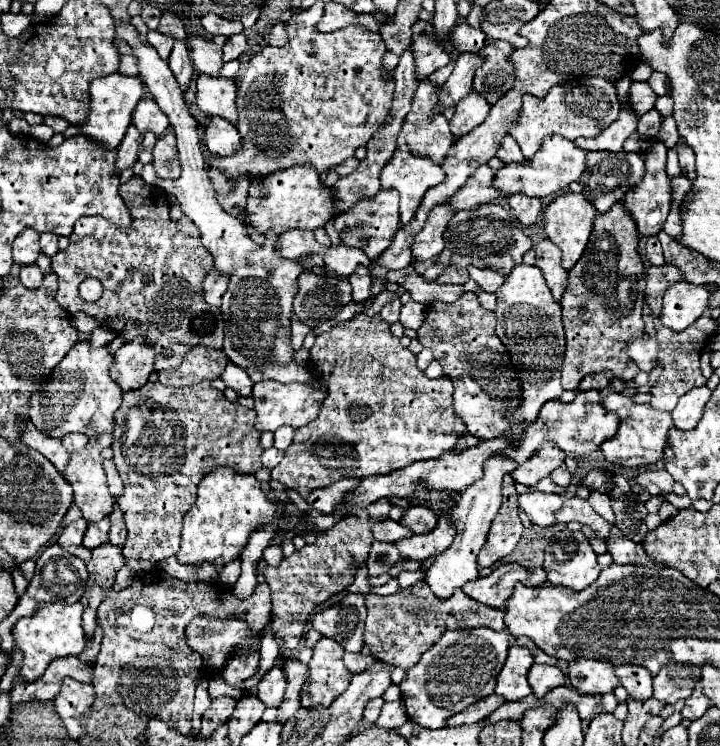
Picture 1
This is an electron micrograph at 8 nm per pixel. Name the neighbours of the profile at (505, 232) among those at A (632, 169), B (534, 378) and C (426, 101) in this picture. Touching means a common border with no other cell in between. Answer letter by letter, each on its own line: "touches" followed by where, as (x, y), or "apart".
A: apart
B: touches (512, 268)
C: apart

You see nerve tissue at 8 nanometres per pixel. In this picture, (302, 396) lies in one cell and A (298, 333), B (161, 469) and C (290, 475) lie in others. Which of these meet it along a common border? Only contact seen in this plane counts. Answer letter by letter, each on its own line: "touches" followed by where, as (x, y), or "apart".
A: apart
B: touches (255, 421)
C: touches (322, 402)

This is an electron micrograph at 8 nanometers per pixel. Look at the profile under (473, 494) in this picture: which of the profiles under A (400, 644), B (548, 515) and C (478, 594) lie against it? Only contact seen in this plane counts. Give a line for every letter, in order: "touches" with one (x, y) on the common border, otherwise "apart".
A: touches (438, 596)
B: apart
C: touches (469, 581)

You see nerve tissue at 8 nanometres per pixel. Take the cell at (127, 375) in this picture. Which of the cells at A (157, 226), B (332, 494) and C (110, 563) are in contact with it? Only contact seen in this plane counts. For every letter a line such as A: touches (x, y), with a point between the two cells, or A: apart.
A: touches (148, 345)
B: apart
C: apart

